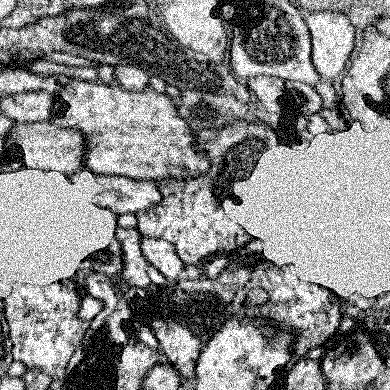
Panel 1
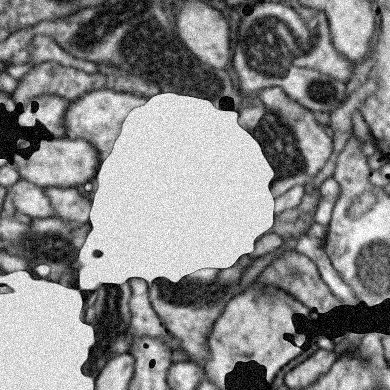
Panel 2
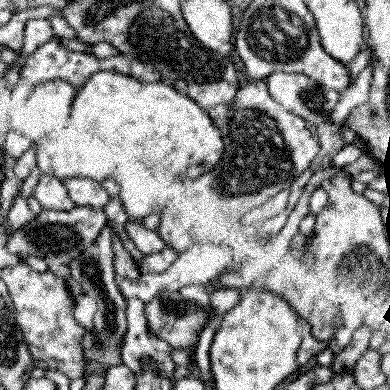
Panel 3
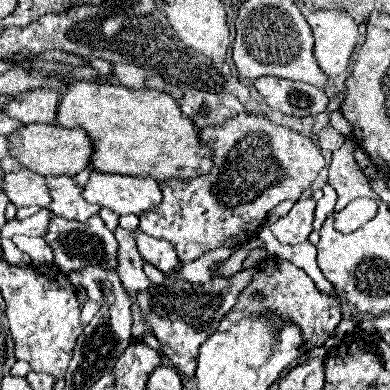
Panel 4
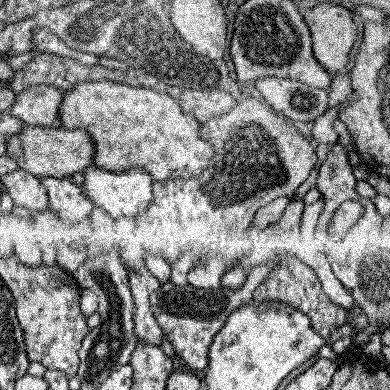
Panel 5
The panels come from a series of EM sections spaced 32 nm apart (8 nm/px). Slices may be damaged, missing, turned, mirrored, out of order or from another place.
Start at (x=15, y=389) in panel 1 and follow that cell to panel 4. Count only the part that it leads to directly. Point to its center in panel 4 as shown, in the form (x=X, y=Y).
(x=15, y=389)

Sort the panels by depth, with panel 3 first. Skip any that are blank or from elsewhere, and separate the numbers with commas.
3, 2, 5, 4, 1

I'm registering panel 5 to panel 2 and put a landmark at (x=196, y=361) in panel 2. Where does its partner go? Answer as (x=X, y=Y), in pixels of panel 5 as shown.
(x=198, y=371)

